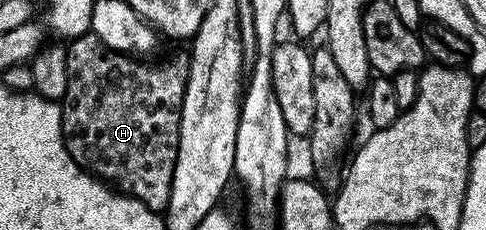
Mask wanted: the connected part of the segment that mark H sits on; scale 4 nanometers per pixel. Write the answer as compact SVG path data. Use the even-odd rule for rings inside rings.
M90 32L70 39L67 46L67 87L61 105L63 143L69 156L73 156L82 170L89 171L119 193L136 198L156 212L166 211L169 204L169 188L173 184L173 168L177 164L181 104L185 96L188 61L188 55L183 53L172 62L150 66L147 60L109 48Z

